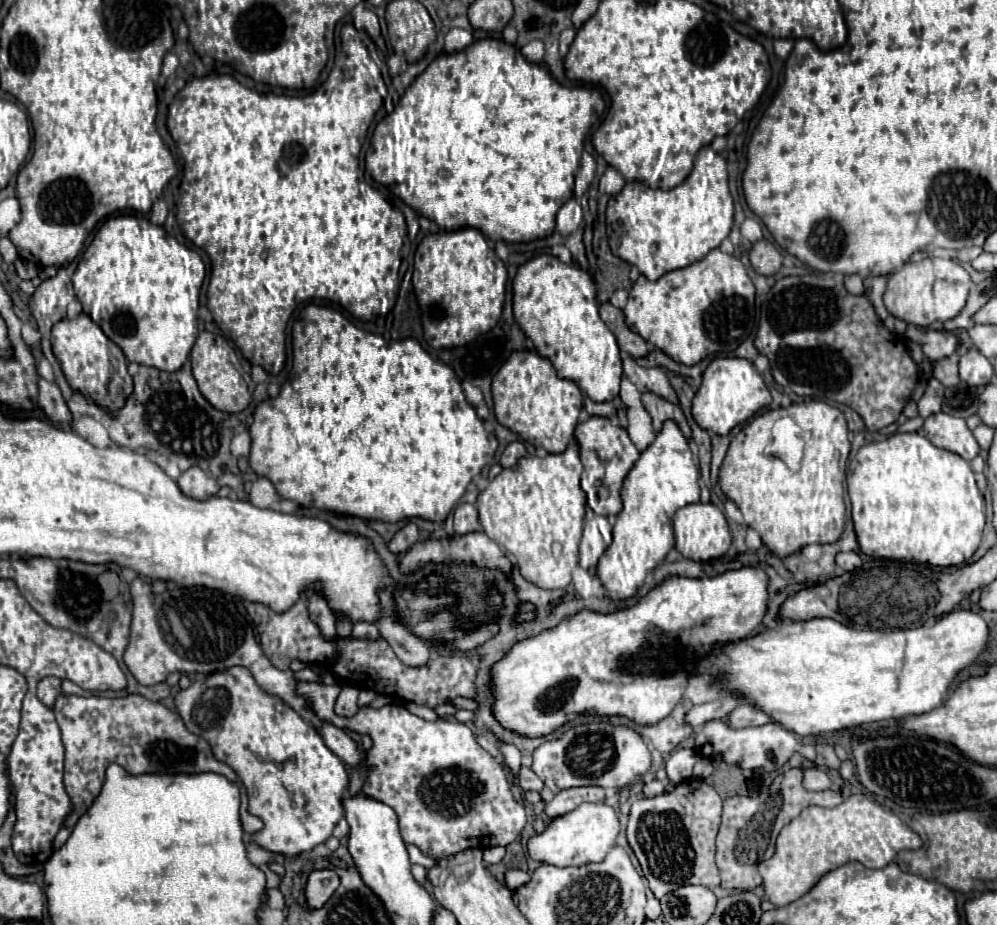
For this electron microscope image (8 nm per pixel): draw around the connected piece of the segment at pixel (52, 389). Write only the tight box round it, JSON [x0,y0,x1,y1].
[37,378,71,424]

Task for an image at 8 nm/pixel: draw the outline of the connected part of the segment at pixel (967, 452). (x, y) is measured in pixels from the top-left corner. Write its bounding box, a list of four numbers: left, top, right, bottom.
[925,412,979,460]

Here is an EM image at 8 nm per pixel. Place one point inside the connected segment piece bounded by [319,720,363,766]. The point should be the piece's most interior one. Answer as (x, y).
(336, 740)

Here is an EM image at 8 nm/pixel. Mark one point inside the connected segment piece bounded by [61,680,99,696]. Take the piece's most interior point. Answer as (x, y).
(67, 687)

